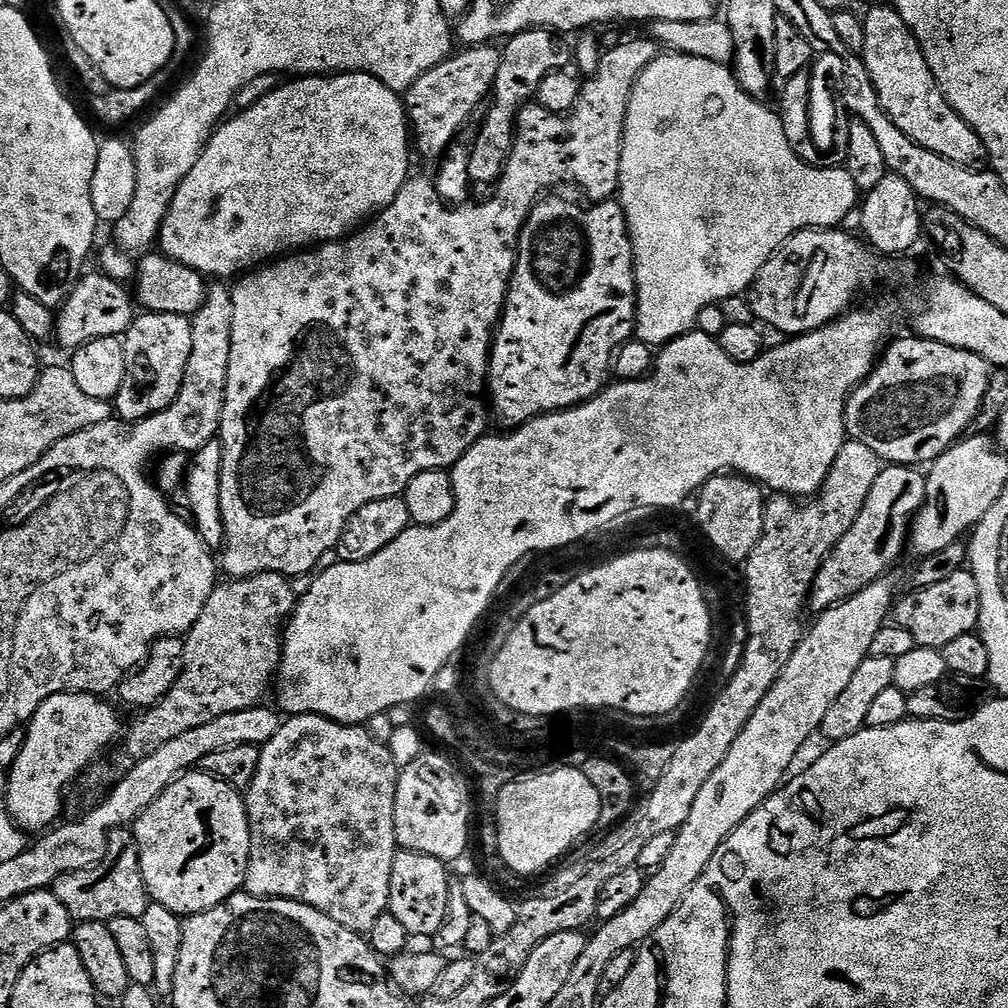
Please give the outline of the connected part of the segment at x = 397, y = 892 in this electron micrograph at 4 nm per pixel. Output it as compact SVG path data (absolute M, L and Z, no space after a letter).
M403 850L397 851L394 860L394 870L390 884L390 898L388 906L398 922L402 922L402 926L406 926L409 937L428 936L435 937L440 931L440 927L446 922L448 917L448 904L452 900L454 884L448 881L449 865L438 858L430 858L430 854L422 854L421 852L406 852Z

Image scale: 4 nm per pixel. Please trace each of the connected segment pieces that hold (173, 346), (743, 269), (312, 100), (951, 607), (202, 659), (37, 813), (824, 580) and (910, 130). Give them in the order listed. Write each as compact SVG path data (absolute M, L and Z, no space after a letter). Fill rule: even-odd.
M149 312L137 315L128 331L124 333L124 353L126 354L126 378L122 382L122 390L116 395L114 408L119 419L141 420L147 416L166 410L174 402L178 390L186 374L186 362L190 362L192 349L192 322L187 316L179 316L173 312Z
M660 54L647 70L638 78L638 82L632 87L632 97L630 98L630 106L626 110L626 126L624 127L624 145L622 146L622 166L620 167L620 187L618 189L618 203L624 208L624 213L628 219L628 232L632 235L632 249L634 250L634 258L636 259L636 330L635 339L641 340L643 344L649 346L663 346L677 340L679 336L684 336L687 332L693 331L697 327L696 319L707 310L711 304L716 304L719 300L728 300L731 296L740 296L749 291L756 282L756 276L762 270L762 266L766 266L769 258L784 245L784 243L793 236L795 232L800 232L803 228L835 228L839 229L840 224L848 215L855 213L858 208L858 189L854 178L850 178L847 167L833 166L830 168L815 168L813 164L800 160L798 154L794 154L794 150L790 146L790 142L786 142L786 134L784 127L780 121L779 115L775 111L772 112L757 97L746 94L742 90L742 86L736 81L735 71L728 64L719 64L718 62L710 62L706 58L694 58L693 56L682 56L679 54Z
M355 70L351 72L341 72L339 74L321 74L319 76L301 76L299 78L292 78L289 84L281 83L279 86L273 88L270 94L266 94L258 102L254 102L254 106L237 111L236 117L233 120L225 119L223 123L219 125L213 131L207 144L204 145L204 150L201 156L197 160L197 164L192 170L185 176L184 180L177 188L177 192L173 196L173 200L169 204L169 210L165 214L163 222L161 222L161 228L158 237L159 251L163 255L168 256L172 260L178 261L180 264L190 266L194 271L203 274L205 277L211 278L228 278L224 276L235 277L237 274L247 273L249 270L255 269L257 266L263 265L265 262L271 261L273 258L283 257L285 254L291 253L293 250L304 250L309 246L319 246L321 244L327 244L334 240L343 240L357 231L365 222L371 221L373 218L380 215L384 211L386 206L390 206L390 202L394 202L394 198L398 194L398 190L402 190L402 186L410 178L410 171L408 172L408 148L410 152L410 125L408 122L408 113L404 107L403 99L395 92L390 90L383 84L378 78L374 78L370 74L365 72L357 72Z
M961 570L958 574L950 574L946 582L938 582L929 588L917 588L909 593L909 596L901 595L895 601L894 620L913 635L919 647L939 650L946 646L946 642L951 642L961 634L977 631L980 622L980 591L971 571Z
M259 572L253 576L242 576L232 578L227 581L217 583L215 590L210 594L210 598L206 602L206 606L202 610L202 614L198 618L198 622L194 622L194 626L186 633L184 640L184 669L178 678L178 682L170 691L166 693L156 704L145 707L144 712L132 725L127 725L126 739L123 741L124 752L129 756L129 761L135 762L146 758L150 754L154 754L154 750L159 750L162 746L166 746L166 742L171 742L174 738L179 738L182 734L186 734L186 730L195 730L197 726L206 726L206 722L214 722L214 718L222 718L222 714L234 714L238 710L246 710L247 708L255 708L261 703L260 700L268 692L268 687L273 687L274 681L277 679L280 671L280 654L282 651L282 637L285 627L291 617L292 611L296 609L298 597L291 589L291 579L284 576L280 572Z
M59 692L46 698L46 702L38 706L32 719L28 721L24 732L24 745L17 760L7 769L6 775L8 777L8 811L12 813L12 819L29 833L51 829L61 819L60 811L64 808L64 795L67 794L68 787L79 776L81 779L93 761L103 757L100 755L116 739L117 741L121 739L120 716L104 700L107 699L91 692Z
M888 466L878 474L878 482L874 482L874 490L870 490L870 498L862 506L862 514L858 514L854 526L836 543L814 578L810 593L813 613L841 604L889 571L888 567L903 554L904 544L906 548L909 543L912 522L924 505L927 485L925 473L912 466Z
M891 3L880 4L863 13L862 19L866 34L862 53L864 68L872 85L878 90L882 110L886 110L894 126L898 126L906 138L918 142L918 146L963 168L979 169L983 165L980 163L988 160L988 151L984 148L982 138L955 112L942 94L926 62L924 51L920 49L920 43L896 7Z

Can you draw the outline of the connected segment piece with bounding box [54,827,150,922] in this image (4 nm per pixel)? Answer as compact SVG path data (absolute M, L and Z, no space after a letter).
M127 827L115 828L108 835L108 849L93 868L87 868L85 872L73 872L57 880L54 885L56 897L63 902L66 910L71 914L73 921L99 920L107 922L119 916L135 916L142 918L146 914L150 903L148 890L144 886L144 875L140 869L140 847L136 845L135 835Z

